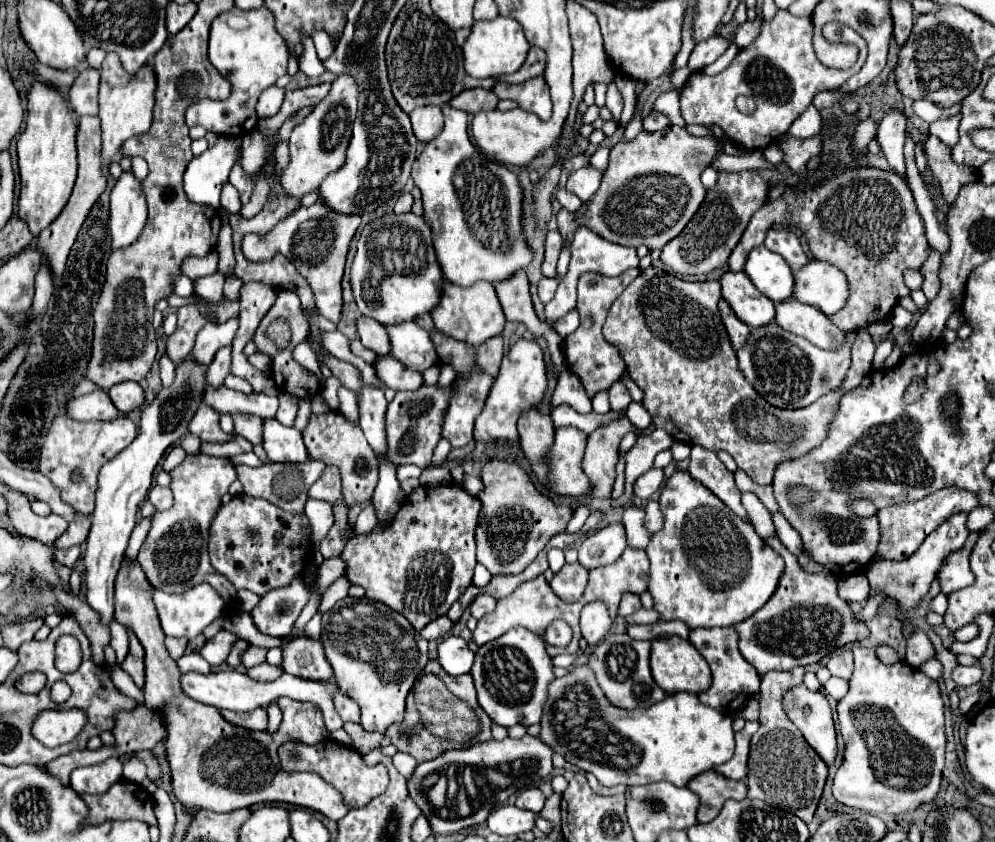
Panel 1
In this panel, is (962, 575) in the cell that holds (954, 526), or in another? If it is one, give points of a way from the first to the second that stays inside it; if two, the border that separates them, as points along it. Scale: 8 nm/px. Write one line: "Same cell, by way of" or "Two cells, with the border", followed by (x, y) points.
Two cells, with the border (938, 578), (946, 558), (951, 553), (960, 551), (965, 546), (970, 534)

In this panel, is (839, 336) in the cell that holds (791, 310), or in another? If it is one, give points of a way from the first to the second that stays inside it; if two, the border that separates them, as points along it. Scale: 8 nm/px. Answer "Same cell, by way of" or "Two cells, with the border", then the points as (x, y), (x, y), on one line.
Same cell, by way of (835, 332)

